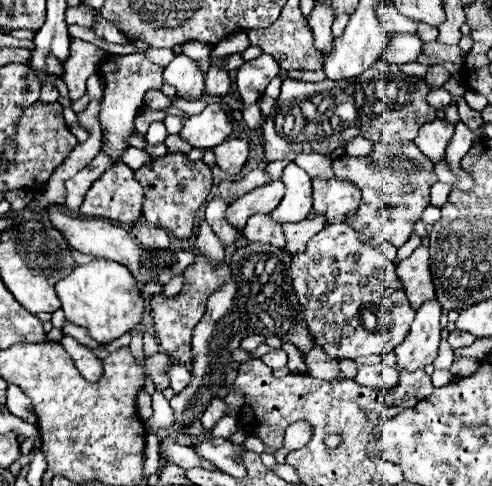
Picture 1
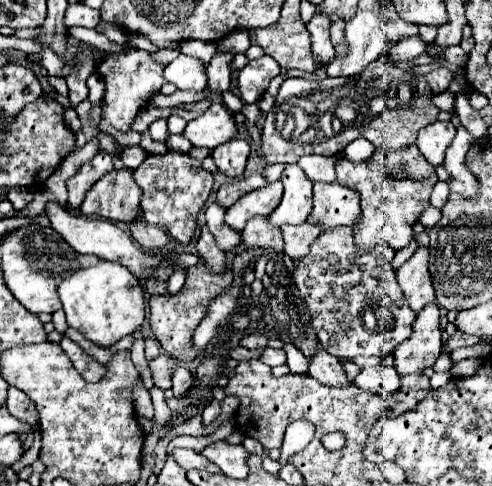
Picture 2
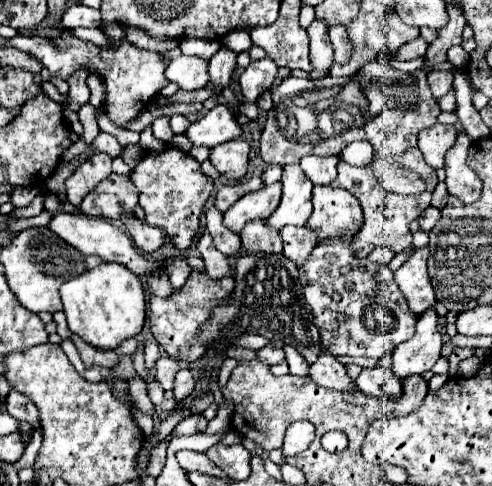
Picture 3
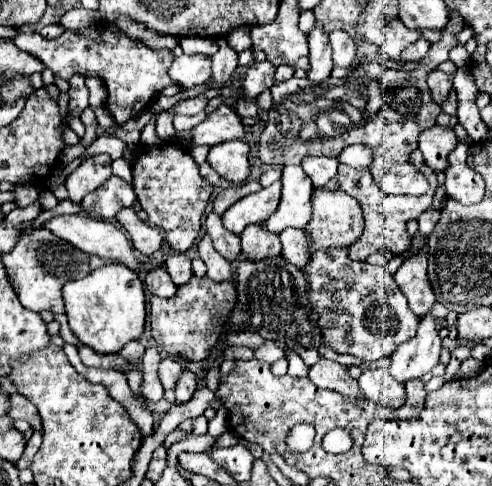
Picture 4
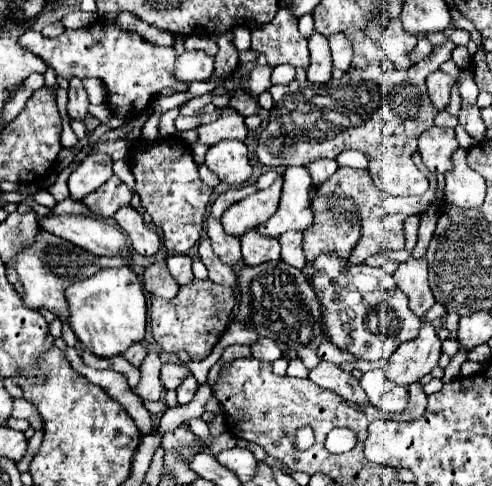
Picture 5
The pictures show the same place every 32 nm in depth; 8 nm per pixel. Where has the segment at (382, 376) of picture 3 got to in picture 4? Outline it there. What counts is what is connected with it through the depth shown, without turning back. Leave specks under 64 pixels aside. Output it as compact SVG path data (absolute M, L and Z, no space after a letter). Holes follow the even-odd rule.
M368 368L358 378L358 386L364 392L366 398L382 404L382 406L394 406L398 408L404 402L404 386L392 376L388 376L386 368Z

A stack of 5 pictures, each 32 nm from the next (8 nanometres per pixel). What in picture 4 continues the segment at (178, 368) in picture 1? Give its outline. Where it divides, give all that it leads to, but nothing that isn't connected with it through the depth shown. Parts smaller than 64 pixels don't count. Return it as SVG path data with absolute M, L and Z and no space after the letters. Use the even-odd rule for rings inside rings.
M184 370L184 372L180 374L180 378L178 378L178 382L176 382L176 388L174 388L176 400L178 400L180 404L182 404L182 402L188 402L188 400L192 398L194 390L196 390L196 374L190 372L190 370Z

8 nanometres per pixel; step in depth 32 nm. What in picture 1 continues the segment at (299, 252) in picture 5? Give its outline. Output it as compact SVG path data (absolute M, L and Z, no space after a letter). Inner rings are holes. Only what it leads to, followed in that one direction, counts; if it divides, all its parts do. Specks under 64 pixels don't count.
M308 216L300 224L284 224L284 234L286 234L286 250L290 254L302 252L306 242L320 230L324 228L326 220L324 216Z

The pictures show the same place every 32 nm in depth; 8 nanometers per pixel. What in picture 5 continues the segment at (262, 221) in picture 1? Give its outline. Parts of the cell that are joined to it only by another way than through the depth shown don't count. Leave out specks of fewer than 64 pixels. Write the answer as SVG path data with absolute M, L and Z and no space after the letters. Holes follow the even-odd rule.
M250 228L242 240L242 258L246 264L256 266L268 260L278 260L280 258L280 242L278 238L270 236L260 236L256 228Z

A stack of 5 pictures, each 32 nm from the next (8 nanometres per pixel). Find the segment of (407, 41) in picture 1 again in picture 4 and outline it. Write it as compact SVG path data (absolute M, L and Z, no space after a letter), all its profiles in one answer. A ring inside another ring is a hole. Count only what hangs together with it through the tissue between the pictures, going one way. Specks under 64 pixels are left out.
M418 38L416 44L410 44L408 48L404 48L404 62L408 60L422 60L426 56L430 48L430 42L426 42L424 38Z

